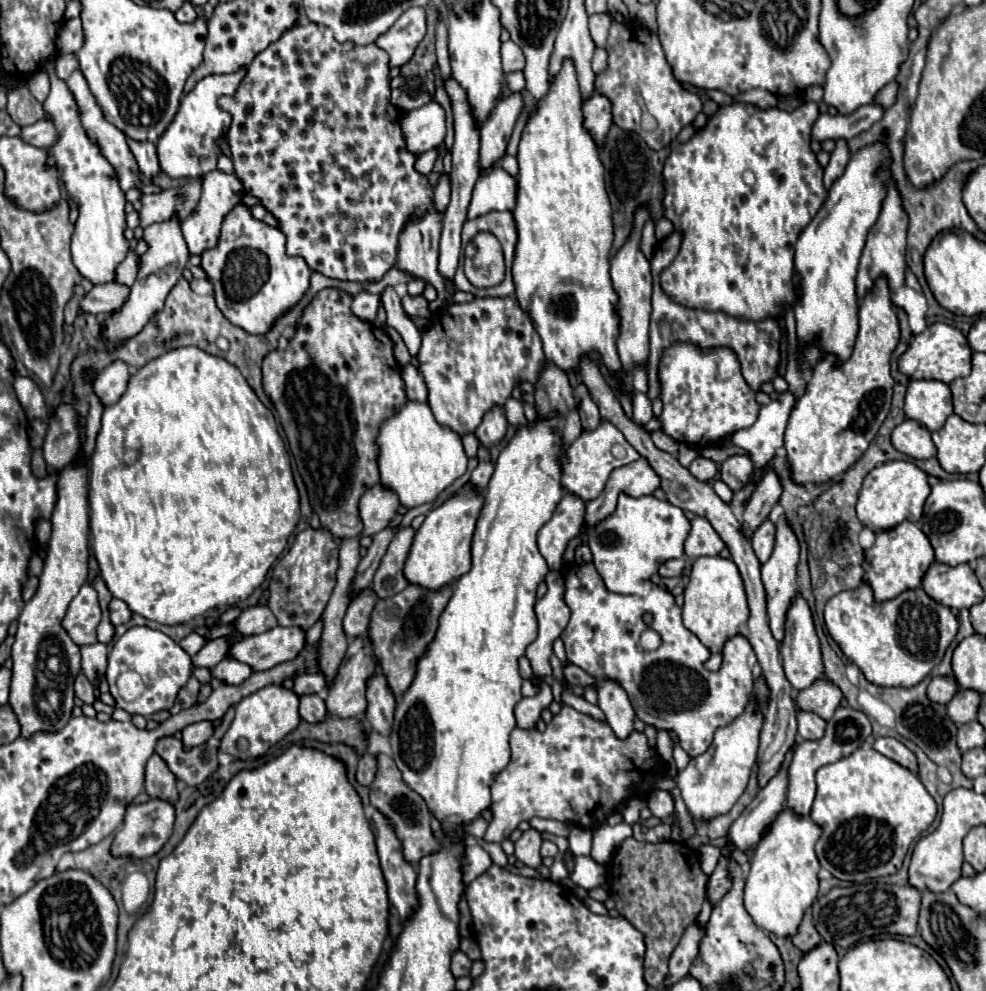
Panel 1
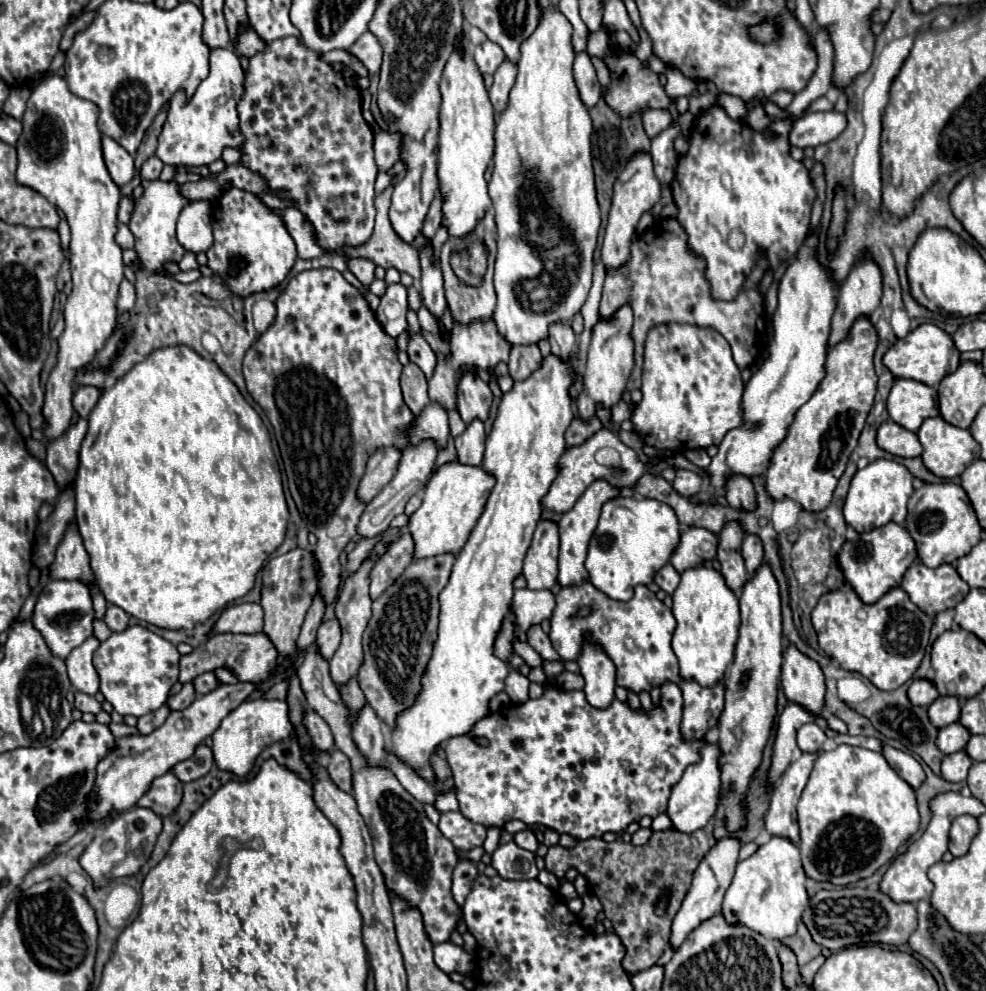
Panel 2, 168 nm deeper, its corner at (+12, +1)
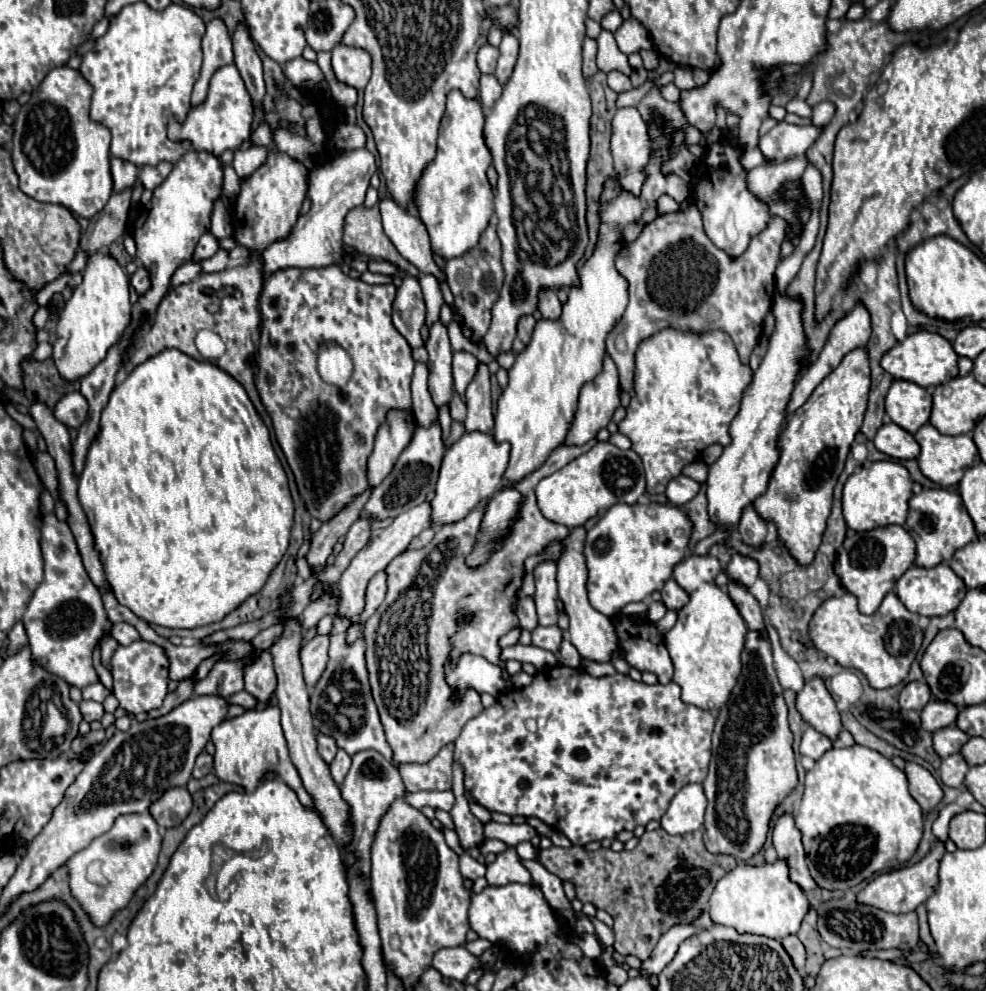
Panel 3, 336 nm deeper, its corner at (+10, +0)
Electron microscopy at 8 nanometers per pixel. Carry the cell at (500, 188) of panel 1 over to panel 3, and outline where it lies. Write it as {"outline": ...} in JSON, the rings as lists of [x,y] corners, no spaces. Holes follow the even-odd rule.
{"outline":[[[420,274],[420,286],[424,292],[424,300],[426,300],[426,324],[430,326],[434,320],[438,320],[440,314],[440,306],[442,306],[442,292],[438,286],[438,280],[434,274]]]}

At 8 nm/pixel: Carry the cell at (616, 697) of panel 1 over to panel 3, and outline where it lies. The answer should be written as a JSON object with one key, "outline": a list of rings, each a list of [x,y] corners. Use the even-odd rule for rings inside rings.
{"outline":[[[576,526],[568,532],[568,536],[562,540],[562,552],[558,558],[558,596],[564,604],[564,610],[570,618],[570,642],[576,646],[578,654],[584,660],[590,662],[610,662],[614,658],[614,652],[618,650],[618,638],[614,634],[614,626],[612,620],[608,616],[604,616],[602,612],[598,612],[590,600],[588,600],[588,568],[586,568],[586,558],[584,558],[584,540],[586,540],[586,528],[584,526]]]}

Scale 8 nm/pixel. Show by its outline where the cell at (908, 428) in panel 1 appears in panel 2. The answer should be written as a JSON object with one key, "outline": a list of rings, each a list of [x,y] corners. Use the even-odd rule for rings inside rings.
{"outline":[[[886,421],[878,427],[876,443],[880,449],[884,449],[896,457],[918,457],[922,453],[918,435],[900,427],[894,421]]]}

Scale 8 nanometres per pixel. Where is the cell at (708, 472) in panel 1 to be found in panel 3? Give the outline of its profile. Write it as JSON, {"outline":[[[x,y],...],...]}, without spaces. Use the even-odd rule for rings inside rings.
{"outline":[[[676,476],[674,480],[670,480],[668,488],[666,488],[666,496],[672,504],[676,506],[682,506],[686,502],[690,502],[692,498],[696,498],[696,494],[700,492],[700,484],[692,478],[686,478],[686,476]]]}

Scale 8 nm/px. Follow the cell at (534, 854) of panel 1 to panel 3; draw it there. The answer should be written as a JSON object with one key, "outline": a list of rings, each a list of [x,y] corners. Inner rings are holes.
{"outline":[[[506,848],[504,852],[496,854],[496,860],[492,864],[488,864],[486,880],[492,886],[504,886],[510,882],[530,884],[532,876],[530,876],[528,868],[522,864],[518,852],[514,848]]]}

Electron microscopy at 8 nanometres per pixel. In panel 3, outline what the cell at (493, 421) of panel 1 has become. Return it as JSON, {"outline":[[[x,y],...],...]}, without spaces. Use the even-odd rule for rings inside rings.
{"outline":[[[454,352],[452,360],[452,374],[454,374],[454,390],[460,394],[462,400],[466,400],[466,388],[474,380],[478,372],[478,358],[468,352]]]}

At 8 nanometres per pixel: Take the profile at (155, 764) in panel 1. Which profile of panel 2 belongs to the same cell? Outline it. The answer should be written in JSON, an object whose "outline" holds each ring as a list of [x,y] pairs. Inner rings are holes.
{"outline":[[[166,773],[152,783],[152,787],[138,801],[138,805],[152,809],[158,817],[166,817],[166,815],[174,813],[176,807],[180,805],[182,785],[184,783],[180,783],[180,779],[176,779],[174,773]]]}

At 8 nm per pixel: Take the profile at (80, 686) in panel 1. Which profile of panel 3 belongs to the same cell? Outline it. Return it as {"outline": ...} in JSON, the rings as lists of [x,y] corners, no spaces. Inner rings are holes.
{"outline":[[[82,700],[80,702],[80,712],[84,716],[86,722],[92,722],[92,720],[100,720],[102,714],[104,714],[104,708],[100,702],[94,702],[94,700]]]}

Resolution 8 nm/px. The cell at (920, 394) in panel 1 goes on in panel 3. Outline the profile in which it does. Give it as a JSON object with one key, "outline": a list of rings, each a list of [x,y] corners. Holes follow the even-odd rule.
{"outline":[[[894,380],[886,394],[886,414],[910,434],[930,420],[932,394],[908,380]]]}

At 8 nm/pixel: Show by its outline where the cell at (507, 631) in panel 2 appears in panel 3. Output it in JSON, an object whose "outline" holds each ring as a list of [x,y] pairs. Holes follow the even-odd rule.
{"outline":[[[592,438],[584,446],[558,446],[542,468],[518,484],[518,490],[524,494],[518,524],[514,524],[514,532],[510,540],[506,540],[502,552],[494,552],[490,564],[476,570],[464,564],[474,546],[474,536],[486,508],[486,504],[482,504],[482,508],[470,512],[466,520],[440,528],[426,548],[404,552],[386,566],[388,592],[384,602],[364,624],[364,640],[372,696],[398,764],[430,762],[446,744],[458,738],[458,732],[470,718],[484,710],[480,694],[476,692],[466,692],[462,704],[450,704],[450,688],[446,688],[444,682],[446,656],[458,656],[458,652],[470,650],[492,664],[500,662],[502,648],[498,640],[510,628],[518,626],[512,602],[522,586],[524,560],[542,552],[550,542],[562,540],[568,532],[566,526],[542,516],[536,506],[534,486],[544,476],[550,476],[550,472],[556,472],[570,460],[588,452],[596,442],[598,440]],[[462,614],[472,614],[472,624],[458,624]]]}

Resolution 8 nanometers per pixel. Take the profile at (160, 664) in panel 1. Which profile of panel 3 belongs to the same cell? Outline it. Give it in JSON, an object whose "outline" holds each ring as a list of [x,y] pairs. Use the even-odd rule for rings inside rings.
{"outline":[[[136,640],[130,646],[118,646],[110,660],[110,670],[114,678],[112,694],[118,698],[120,708],[124,708],[130,714],[140,714],[160,708],[164,696],[168,694],[168,680],[170,680],[168,668],[170,668],[170,660],[166,650],[154,642]]]}

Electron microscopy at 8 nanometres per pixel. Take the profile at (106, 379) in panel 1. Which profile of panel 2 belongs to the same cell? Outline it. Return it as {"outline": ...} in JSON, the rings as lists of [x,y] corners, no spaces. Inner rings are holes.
{"outline":[[[78,387],[72,397],[72,407],[82,419],[88,419],[92,407],[98,403],[98,397],[100,391],[96,387]]]}

